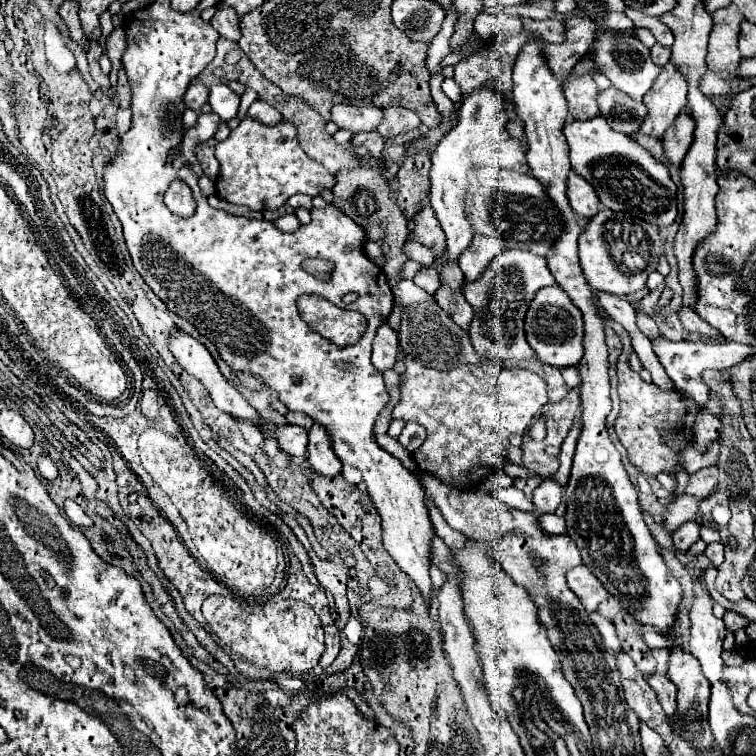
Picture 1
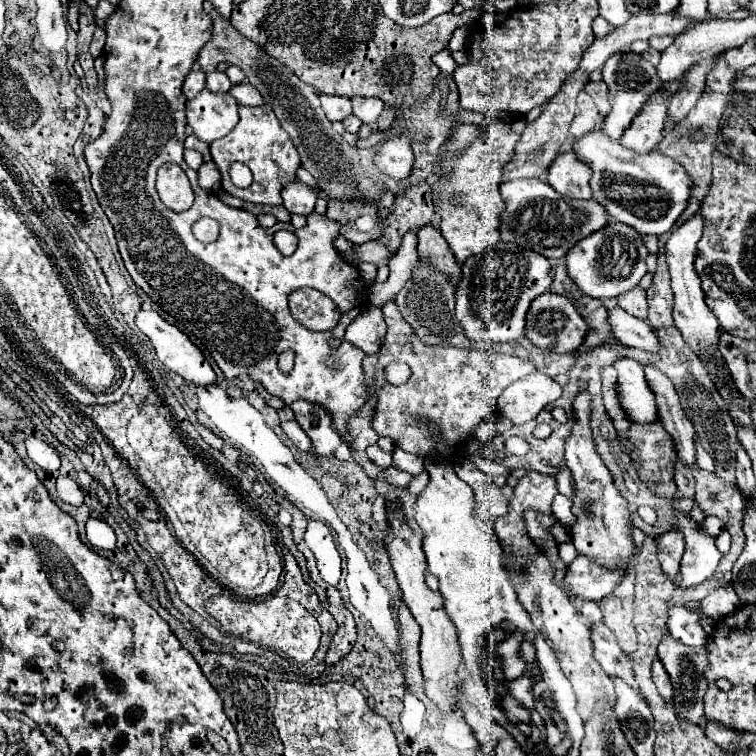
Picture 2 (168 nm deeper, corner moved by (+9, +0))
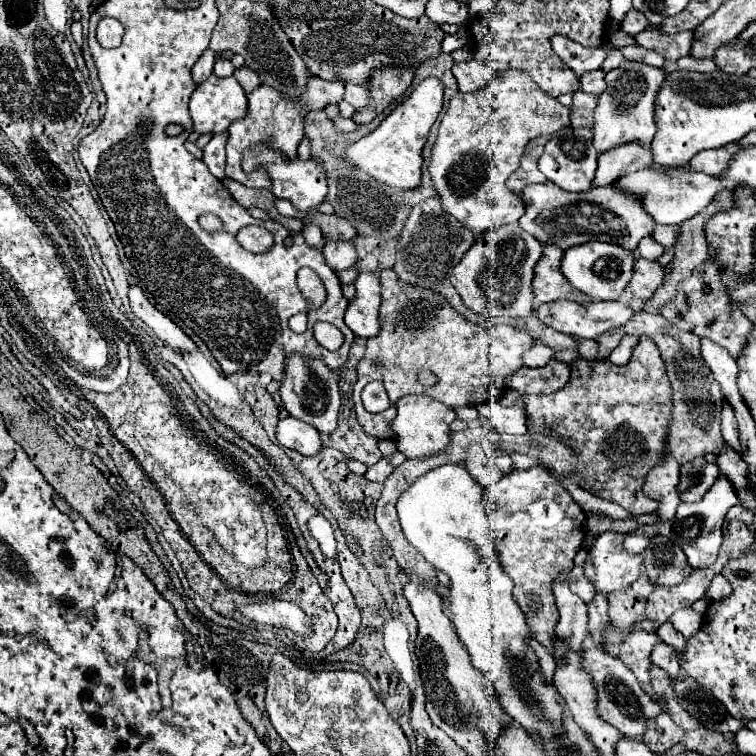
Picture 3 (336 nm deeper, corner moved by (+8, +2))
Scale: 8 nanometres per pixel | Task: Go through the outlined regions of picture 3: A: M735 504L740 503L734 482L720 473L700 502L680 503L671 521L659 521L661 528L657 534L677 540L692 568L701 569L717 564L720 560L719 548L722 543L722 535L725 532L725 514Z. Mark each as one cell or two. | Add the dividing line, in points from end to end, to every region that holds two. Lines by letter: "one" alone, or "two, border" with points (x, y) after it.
A: one

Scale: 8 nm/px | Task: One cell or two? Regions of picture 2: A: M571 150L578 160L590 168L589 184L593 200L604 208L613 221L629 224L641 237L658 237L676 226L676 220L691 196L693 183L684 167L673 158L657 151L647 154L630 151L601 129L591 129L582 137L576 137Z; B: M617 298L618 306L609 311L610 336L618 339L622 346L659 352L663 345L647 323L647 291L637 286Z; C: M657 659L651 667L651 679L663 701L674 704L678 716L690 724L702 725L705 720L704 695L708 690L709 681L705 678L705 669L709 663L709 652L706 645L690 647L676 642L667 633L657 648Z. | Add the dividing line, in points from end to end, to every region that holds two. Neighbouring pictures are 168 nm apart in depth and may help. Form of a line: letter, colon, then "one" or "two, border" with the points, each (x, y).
A: one
B: two, border (617, 306), (622, 307), (635, 317), (646, 321)
C: two, border (657, 658), (673, 687), (672, 699)

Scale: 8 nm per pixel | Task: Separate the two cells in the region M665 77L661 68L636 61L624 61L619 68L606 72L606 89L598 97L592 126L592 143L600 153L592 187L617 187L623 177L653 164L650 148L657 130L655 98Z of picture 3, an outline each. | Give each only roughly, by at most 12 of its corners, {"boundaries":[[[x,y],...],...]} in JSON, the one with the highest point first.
{"boundaries":[[[624,61],[606,72],[593,146],[650,149],[666,72]],[[634,144],[600,153],[592,187],[617,187],[652,164]]]}

